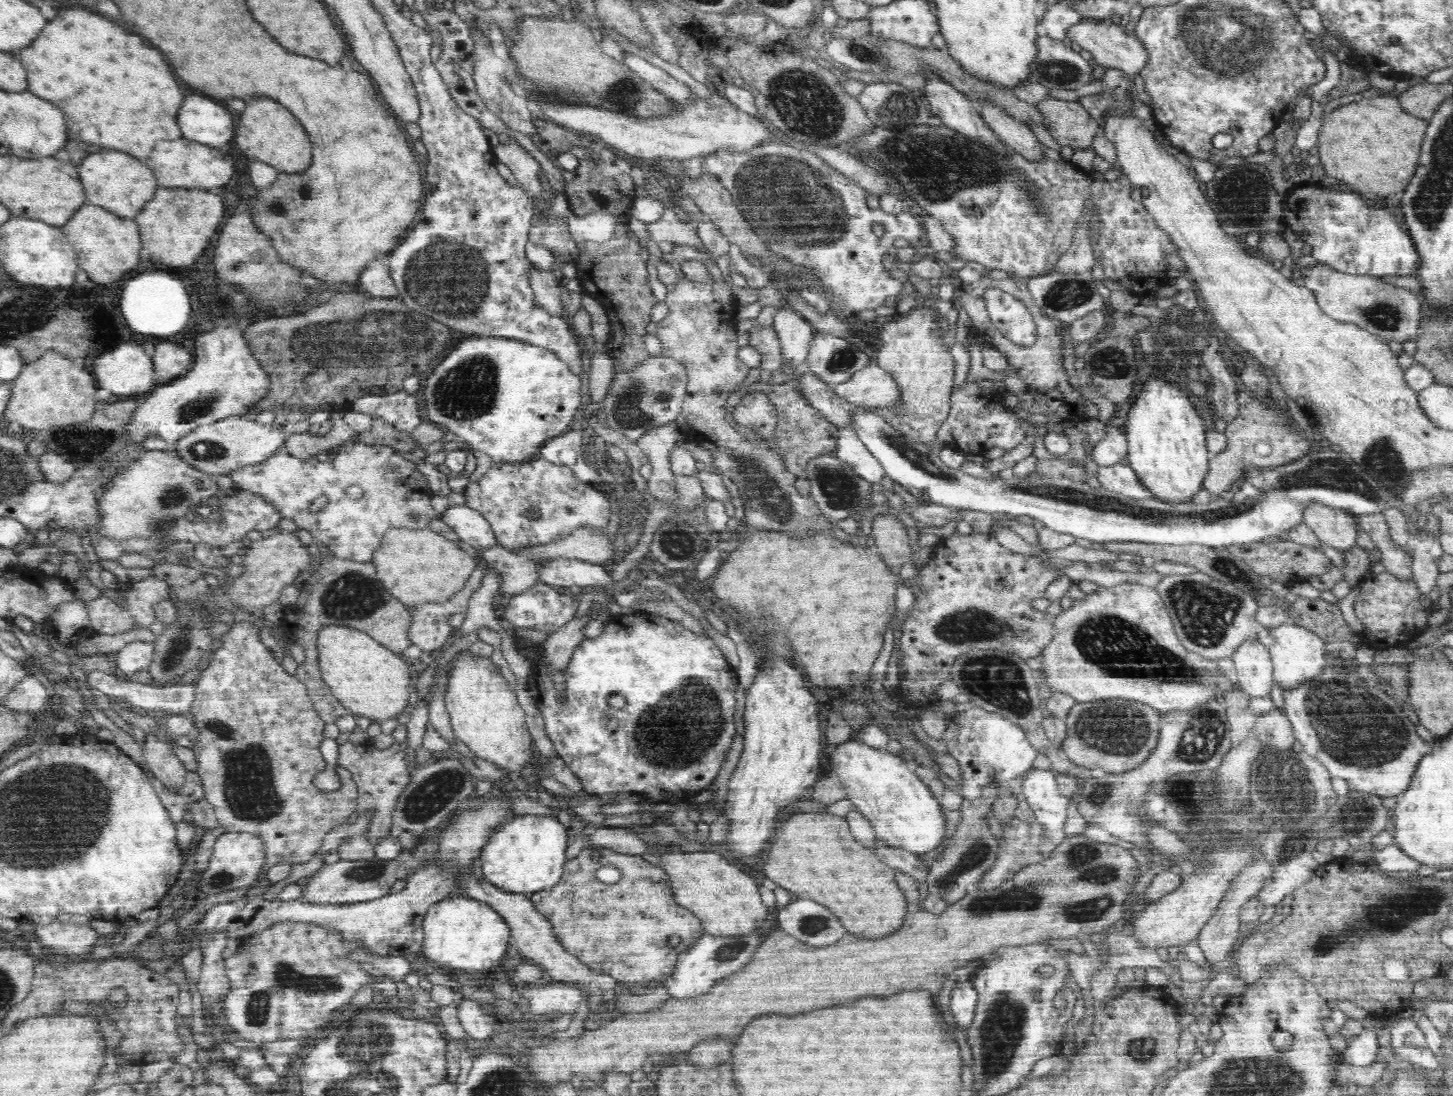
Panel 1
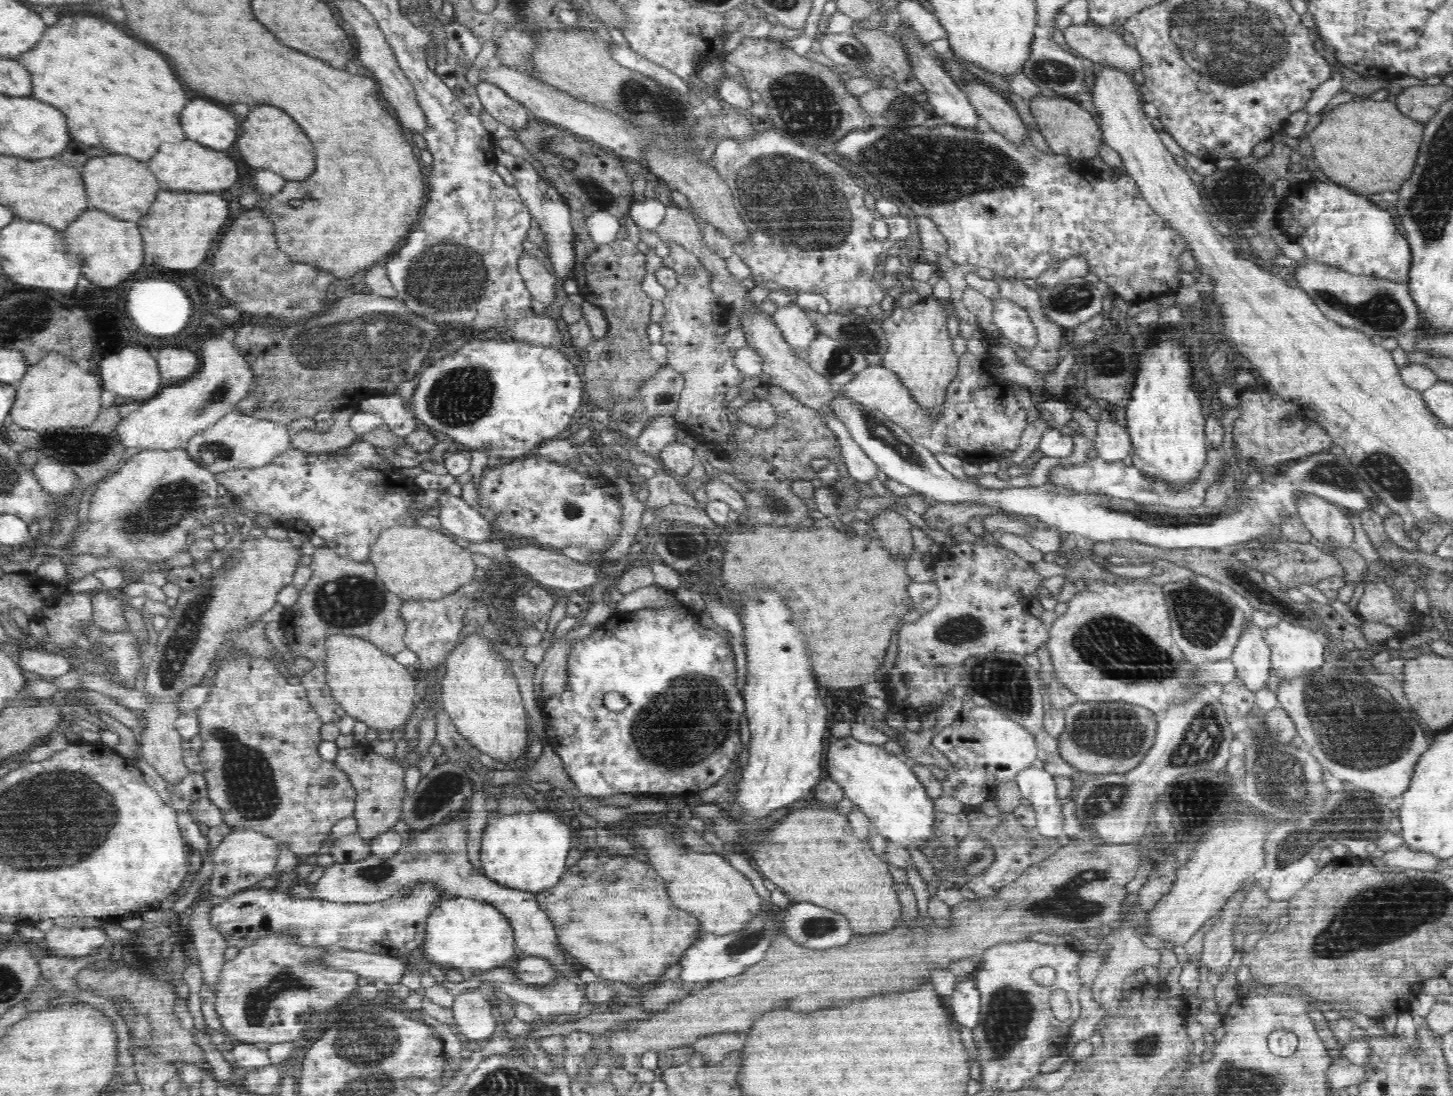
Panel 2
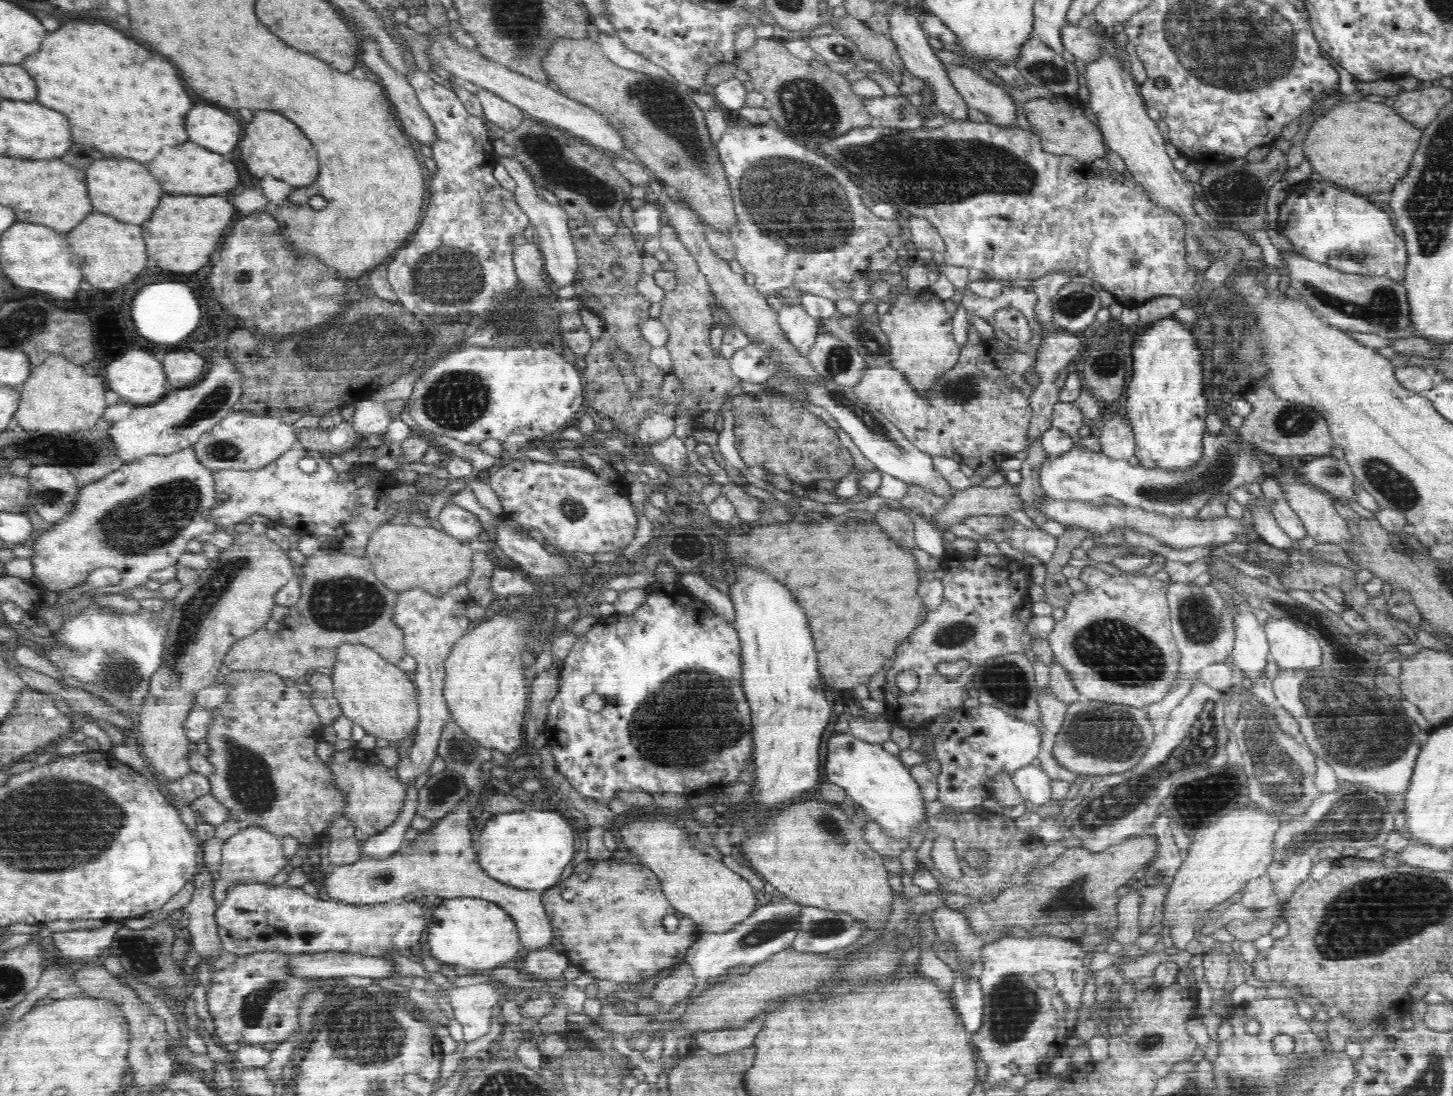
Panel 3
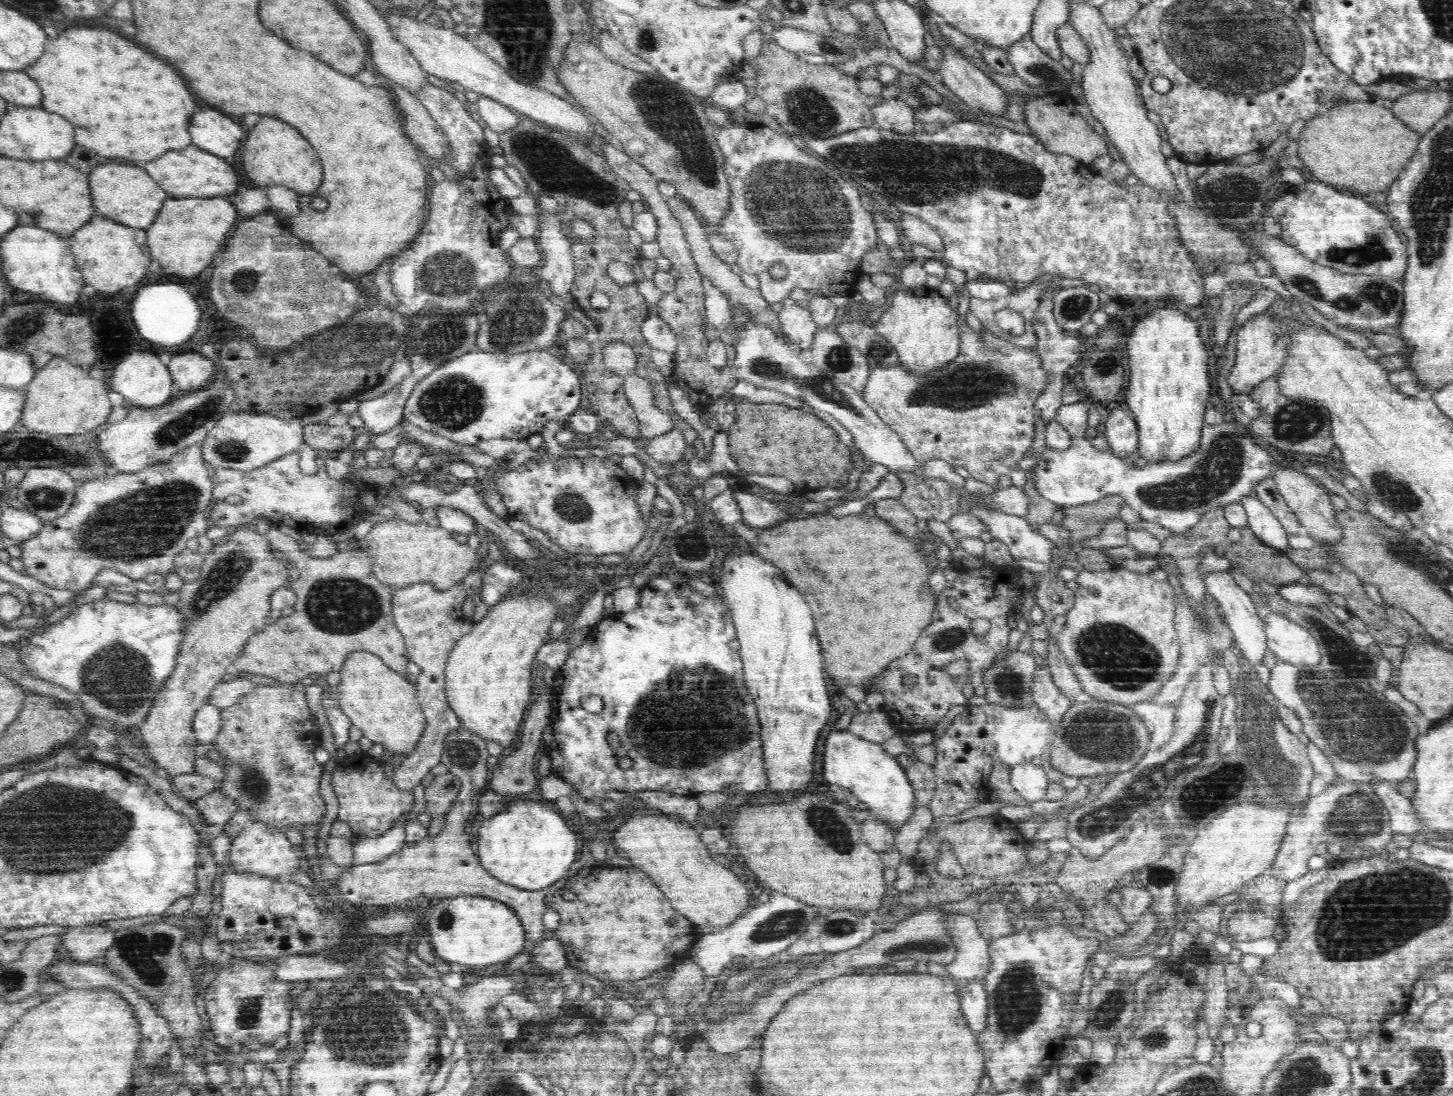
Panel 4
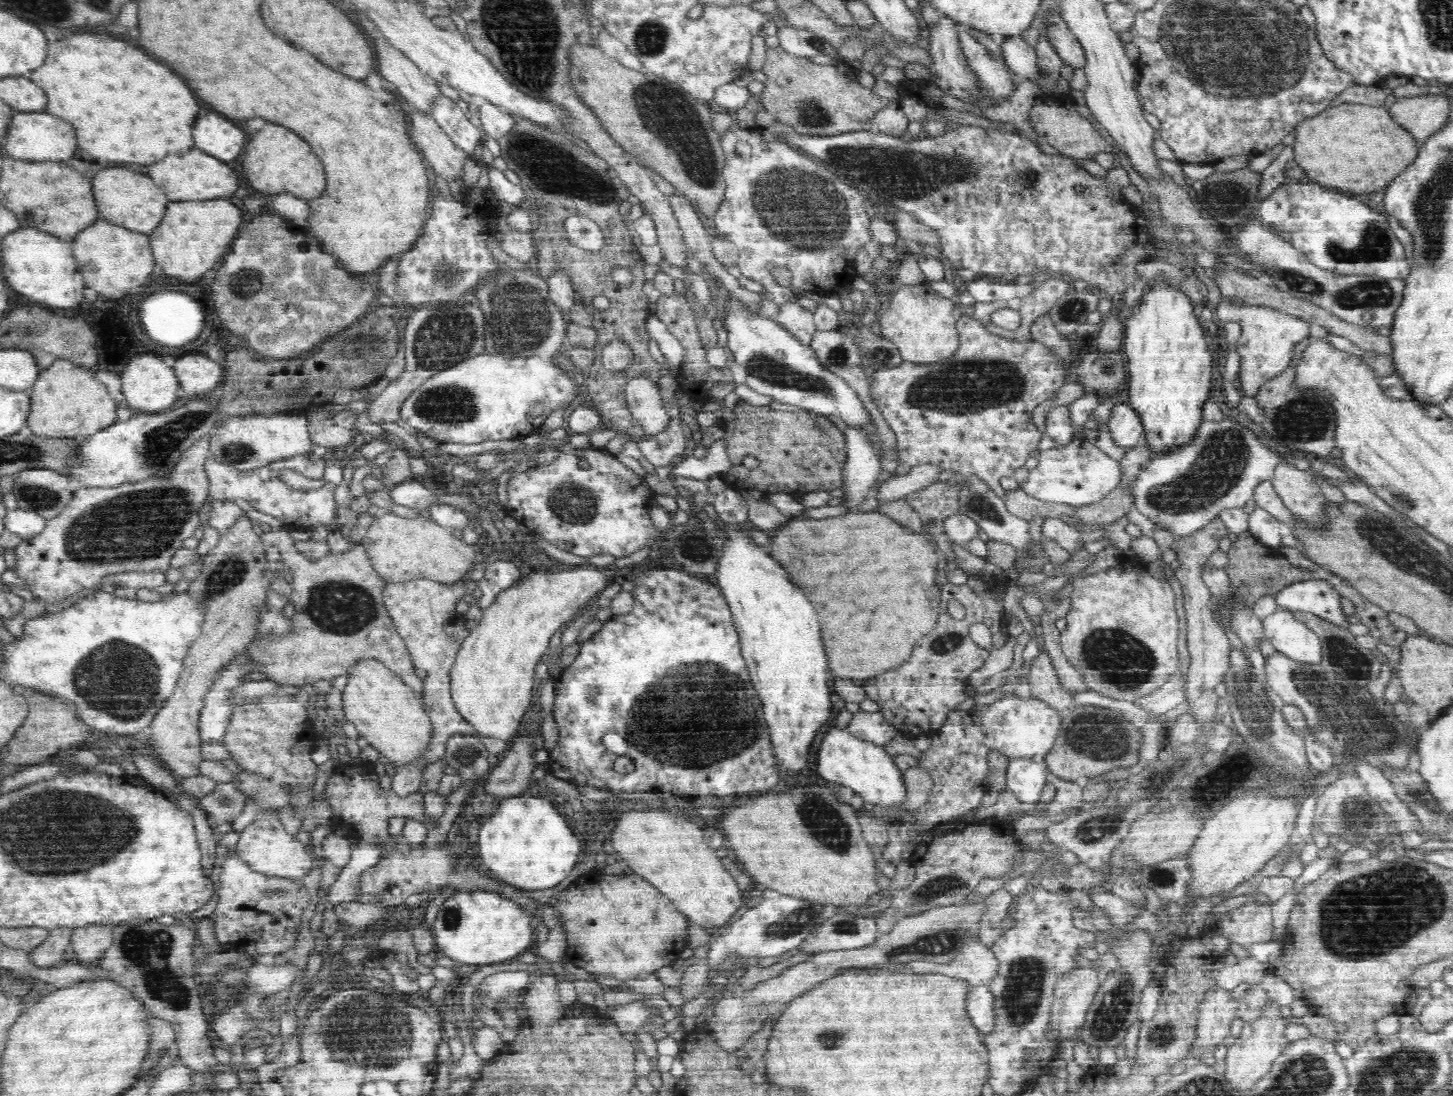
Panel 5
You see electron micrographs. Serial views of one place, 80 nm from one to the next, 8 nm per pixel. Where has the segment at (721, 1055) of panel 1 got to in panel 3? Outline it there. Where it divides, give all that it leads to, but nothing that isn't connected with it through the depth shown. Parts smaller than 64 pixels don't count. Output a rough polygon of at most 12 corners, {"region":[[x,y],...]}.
{"region":[[764,1011],[756,1022],[728,1030],[693,1034],[697,1047],[715,1055],[752,1046],[760,1032]]}

